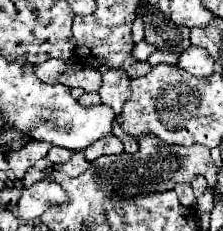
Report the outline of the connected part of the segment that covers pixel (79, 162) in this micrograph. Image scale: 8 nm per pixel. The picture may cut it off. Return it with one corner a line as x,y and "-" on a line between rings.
77,152
77,154
73,154
73,158
69,160
69,164
59,164
59,166
53,166
55,170
61,170
61,172
65,172
65,174
69,174
69,176
79,176
81,172
85,172
87,170
87,166
89,166
89,162
85,160
85,156
83,156
83,152

